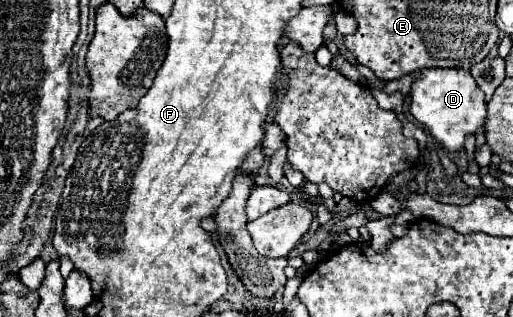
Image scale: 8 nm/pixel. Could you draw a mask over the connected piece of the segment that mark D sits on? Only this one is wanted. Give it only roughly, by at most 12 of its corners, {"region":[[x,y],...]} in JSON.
{"region":[[422,68],[410,114],[448,152],[484,126],[464,68]]}

